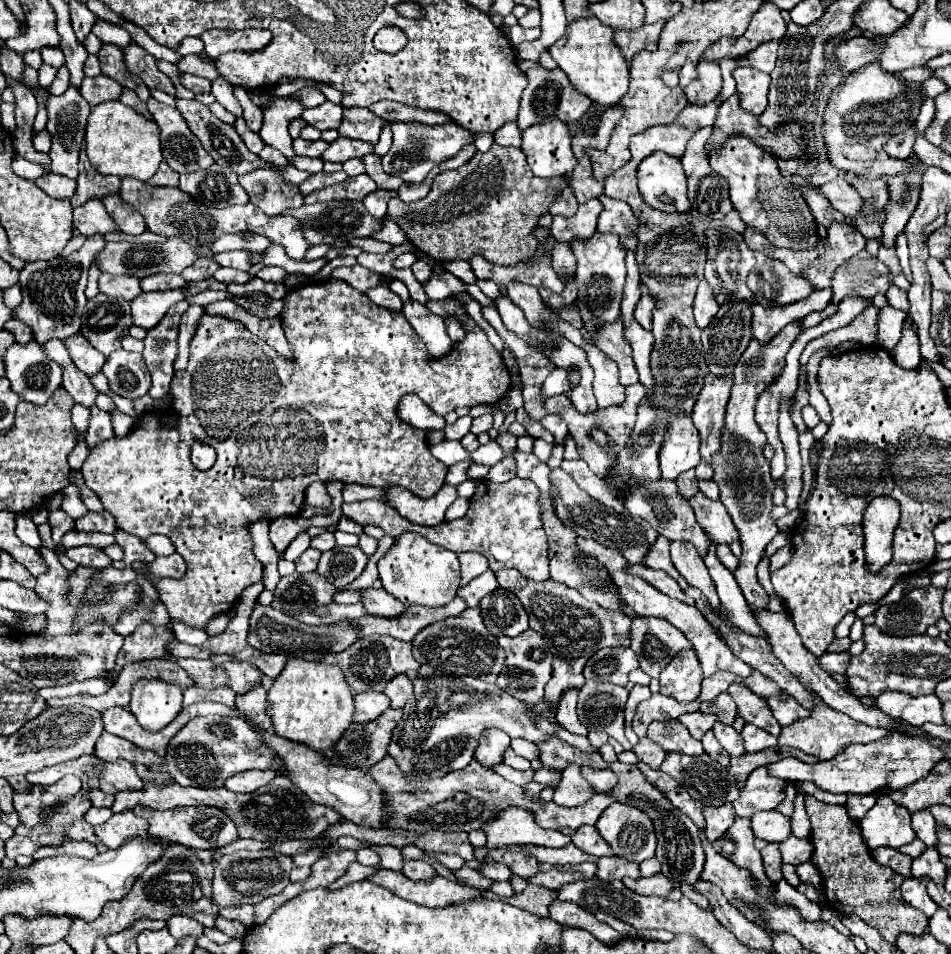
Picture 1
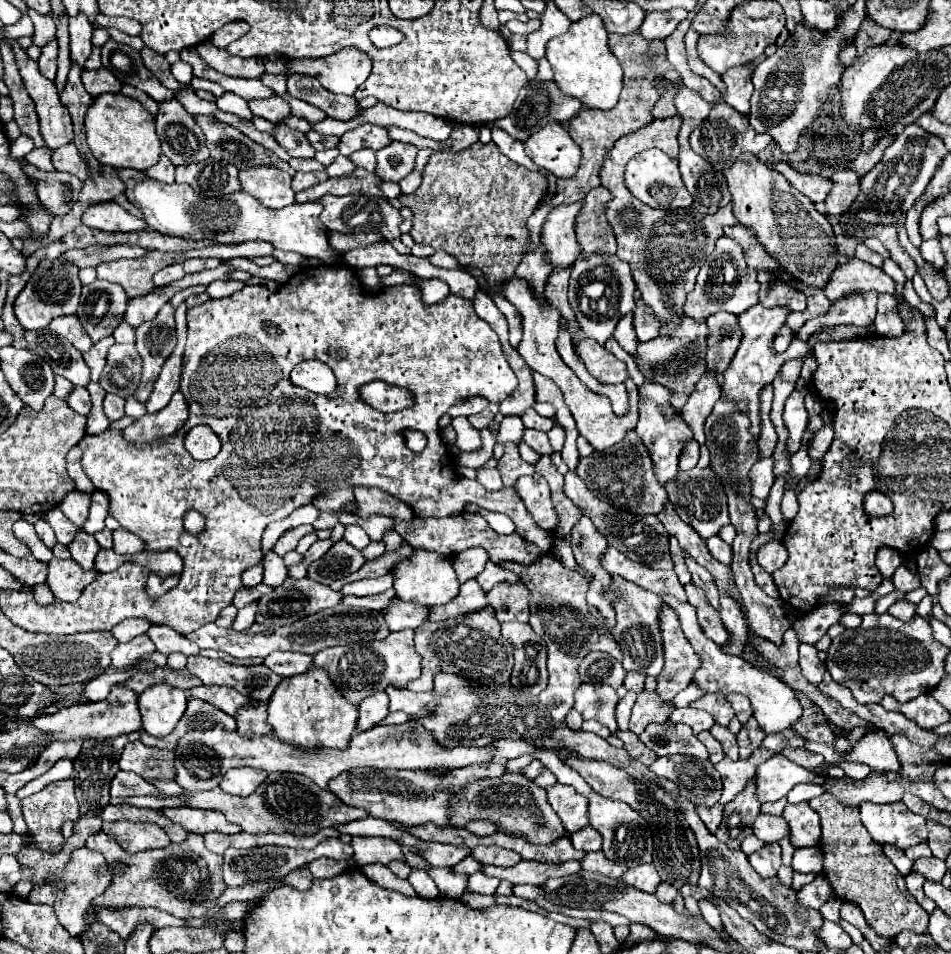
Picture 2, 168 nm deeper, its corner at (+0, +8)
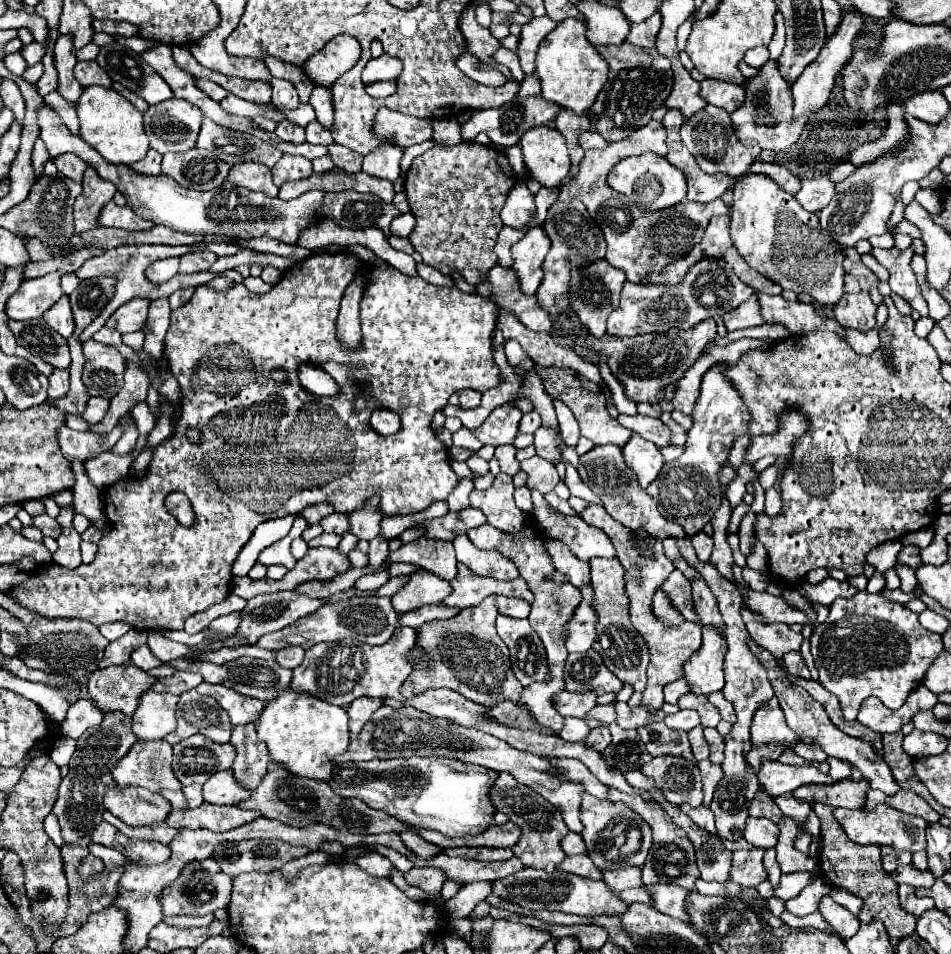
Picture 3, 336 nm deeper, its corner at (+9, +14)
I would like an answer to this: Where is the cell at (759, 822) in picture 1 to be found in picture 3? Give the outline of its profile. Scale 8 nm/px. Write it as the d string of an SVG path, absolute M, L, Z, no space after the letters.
M749 816L743 838L751 846L763 848L763 850L773 848L773 846L777 846L777 836L779 836L779 828L775 822L767 820L767 818L751 818Z

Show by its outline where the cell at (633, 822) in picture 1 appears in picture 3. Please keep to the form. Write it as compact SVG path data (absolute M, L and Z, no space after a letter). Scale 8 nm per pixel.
M585 792L581 804L581 822L585 826L581 836L587 844L587 854L601 870L617 870L617 866L643 868L649 848L653 844L653 832L651 826L629 806L611 800L599 800Z

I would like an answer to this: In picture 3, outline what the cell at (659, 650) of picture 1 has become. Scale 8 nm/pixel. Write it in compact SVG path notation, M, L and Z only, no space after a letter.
M593 558L591 562L591 584L593 584L593 610L597 614L597 630L593 650L601 654L609 672L613 672L621 682L633 686L635 692L645 690L645 670L649 664L649 650L645 640L637 634L637 630L629 622L629 598L625 594L623 568L617 558Z

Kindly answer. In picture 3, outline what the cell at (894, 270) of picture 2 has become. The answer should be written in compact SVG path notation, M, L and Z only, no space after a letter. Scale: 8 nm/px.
M863 254L861 256L861 262L879 278L879 280L889 280L889 272L887 272L887 268L883 268L871 254Z

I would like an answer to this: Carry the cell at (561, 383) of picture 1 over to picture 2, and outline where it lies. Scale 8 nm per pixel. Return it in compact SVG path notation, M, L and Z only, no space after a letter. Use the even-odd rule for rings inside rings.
M594 252L594 256L580 256L576 258L576 262L572 264L572 276L570 276L570 292L568 292L568 300L570 306L576 314L578 320L578 332L576 336L580 340L584 338L594 338L598 342L606 342L618 320L634 310L634 290L636 284L632 280L630 268L624 260L618 260L618 256L606 256L604 252ZM592 284L604 284L602 294L592 294L590 286Z

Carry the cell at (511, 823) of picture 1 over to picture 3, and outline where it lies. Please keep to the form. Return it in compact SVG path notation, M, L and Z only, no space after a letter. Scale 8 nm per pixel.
M411 830L401 832L401 838L403 838L405 846L407 846L409 850L413 850L413 852L415 852L417 856L421 856L421 858L431 858L433 854L441 854L441 848L437 848L437 846L425 842L421 836L413 834Z

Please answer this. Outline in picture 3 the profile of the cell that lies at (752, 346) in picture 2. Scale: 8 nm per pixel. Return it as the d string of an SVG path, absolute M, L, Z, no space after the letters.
M717 364L703 376L701 394L691 414L693 426L687 432L685 452L677 460L665 464L661 468L659 478L647 488L647 494L655 498L661 514L669 520L675 520L687 536L693 536L703 530L703 526L711 520L713 512L721 506L721 488L717 482L717 472L727 462L733 440L747 432L747 424L751 418L745 402L741 400L733 384L723 376L723 366L725 364Z

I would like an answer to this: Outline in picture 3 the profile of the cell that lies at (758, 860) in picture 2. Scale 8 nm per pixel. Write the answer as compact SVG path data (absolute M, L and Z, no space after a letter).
M751 848L751 850L737 850L731 858L731 870L729 880L743 886L753 888L759 886L767 878L767 870L763 866L763 850Z

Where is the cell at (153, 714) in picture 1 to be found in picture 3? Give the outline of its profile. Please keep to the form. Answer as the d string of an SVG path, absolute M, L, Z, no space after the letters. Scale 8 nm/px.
M155 690L145 692L131 722L131 730L137 740L163 740L171 734L177 728L177 702L179 696L173 694L159 694Z

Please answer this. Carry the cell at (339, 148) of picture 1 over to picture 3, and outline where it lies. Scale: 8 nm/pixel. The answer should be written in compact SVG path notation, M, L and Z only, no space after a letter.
M389 108L379 110L379 114L375 118L375 124L373 124L373 130L379 136L393 138L403 148L413 146L413 144L421 144L421 142L433 138L431 120L405 116L405 114L393 112Z

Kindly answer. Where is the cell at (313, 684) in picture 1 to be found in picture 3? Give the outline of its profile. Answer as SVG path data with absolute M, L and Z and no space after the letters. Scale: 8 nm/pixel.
M289 688L267 704L269 706L265 706L257 722L257 734L267 744L271 760L289 770L291 774L329 782L335 758L345 754L351 742L347 728L347 710L307 694L291 692Z

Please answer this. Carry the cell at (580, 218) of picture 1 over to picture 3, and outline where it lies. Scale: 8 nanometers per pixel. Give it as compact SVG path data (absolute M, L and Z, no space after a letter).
M537 226L537 228L531 228L511 250L513 254L511 268L517 274L521 292L527 296L535 294L543 280L541 264L549 252L549 246L551 246L551 240L545 238L543 228Z

